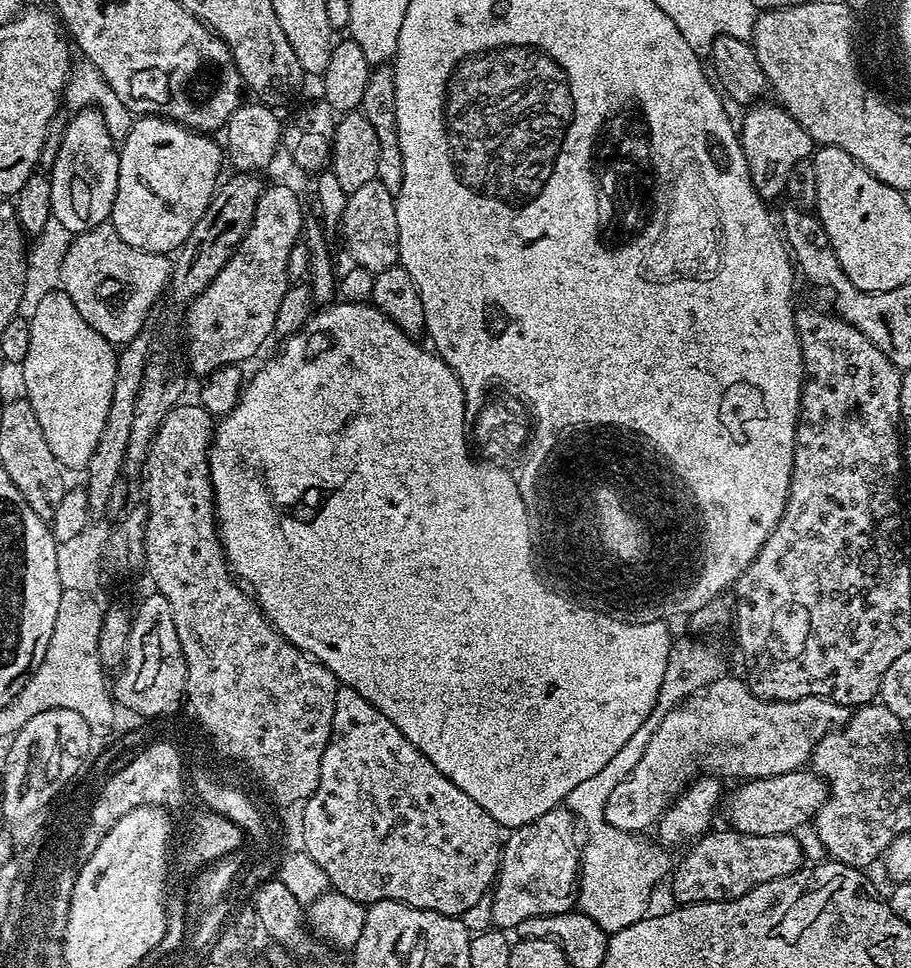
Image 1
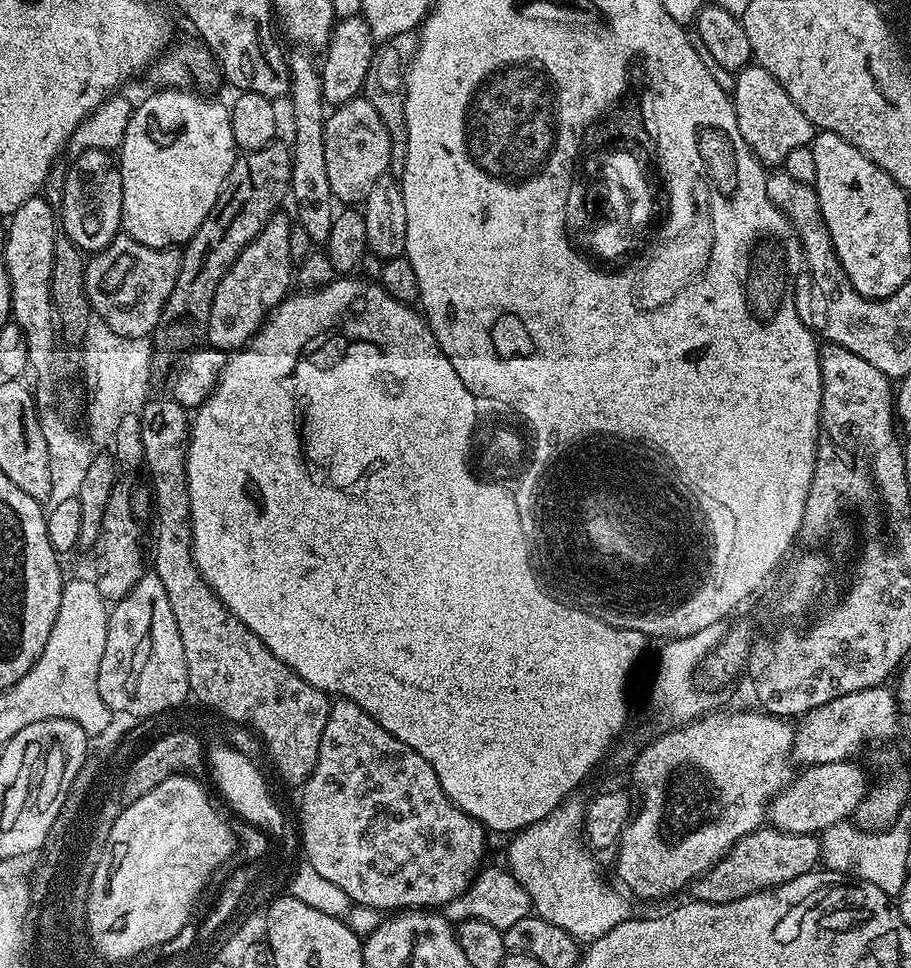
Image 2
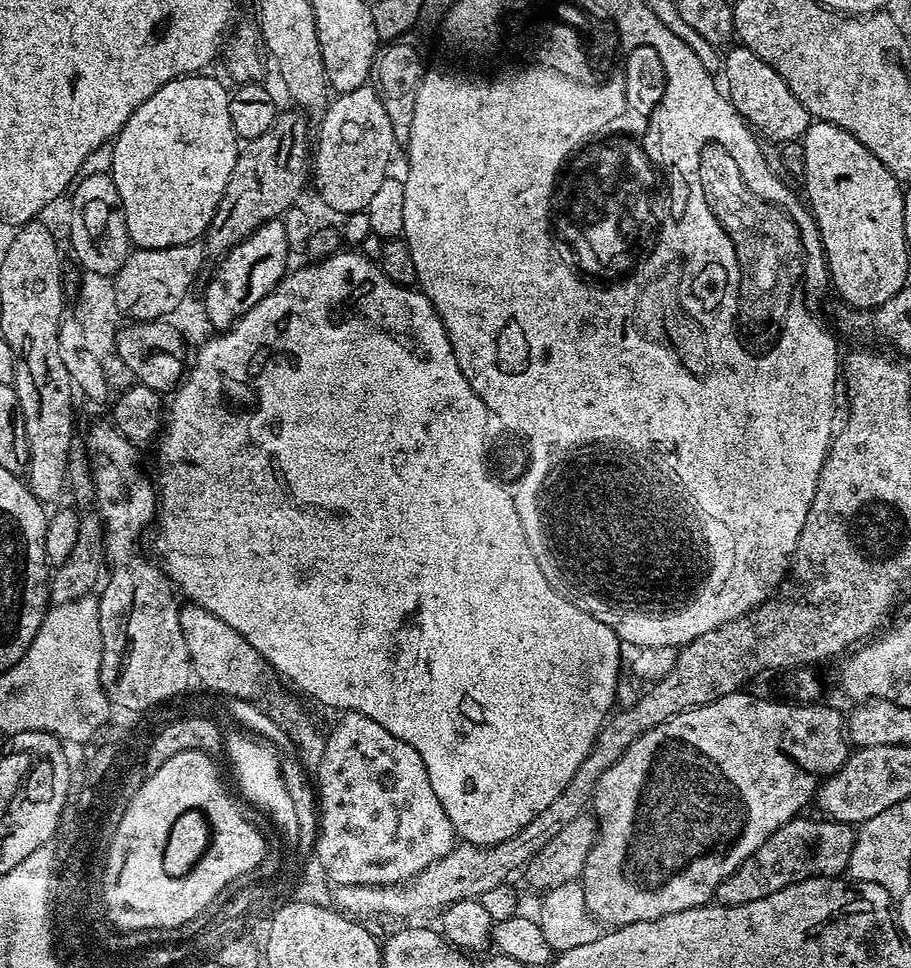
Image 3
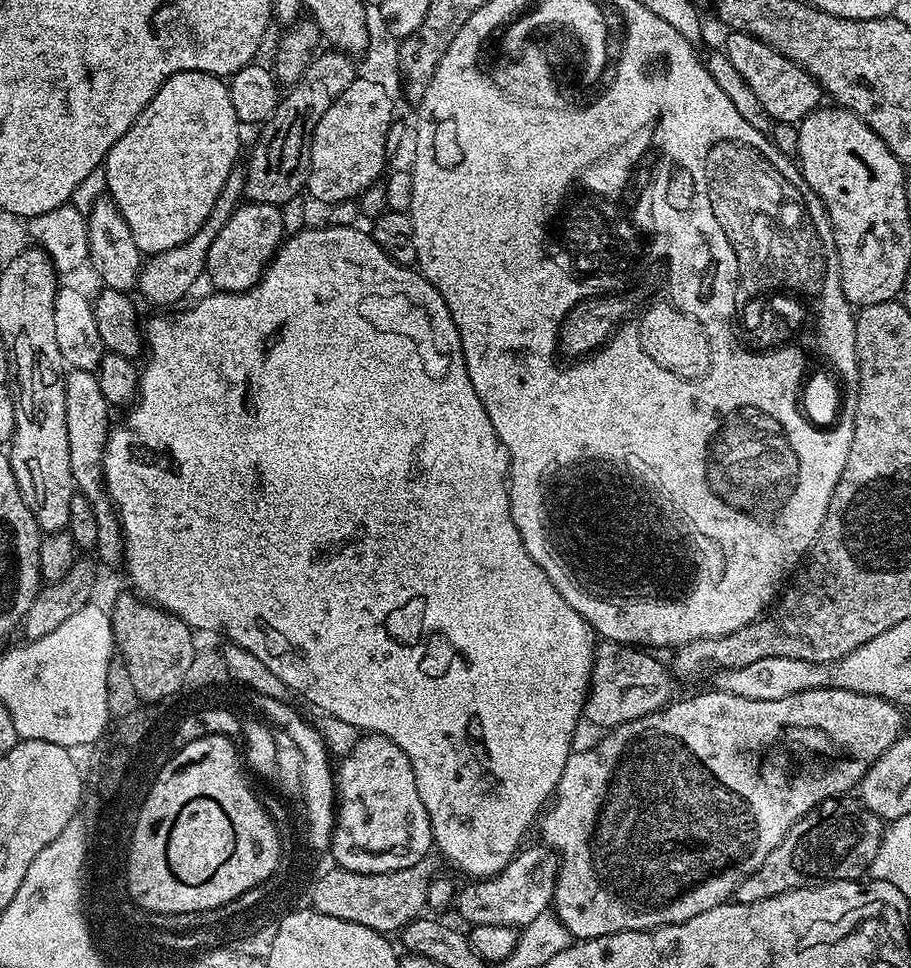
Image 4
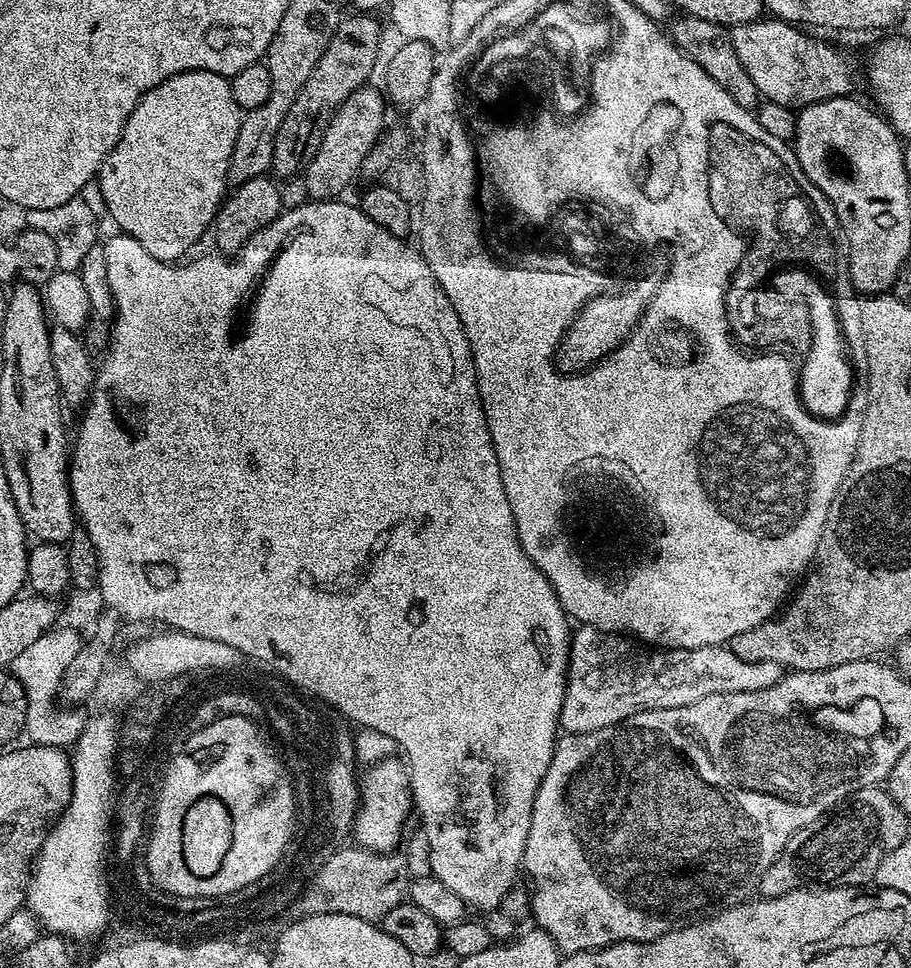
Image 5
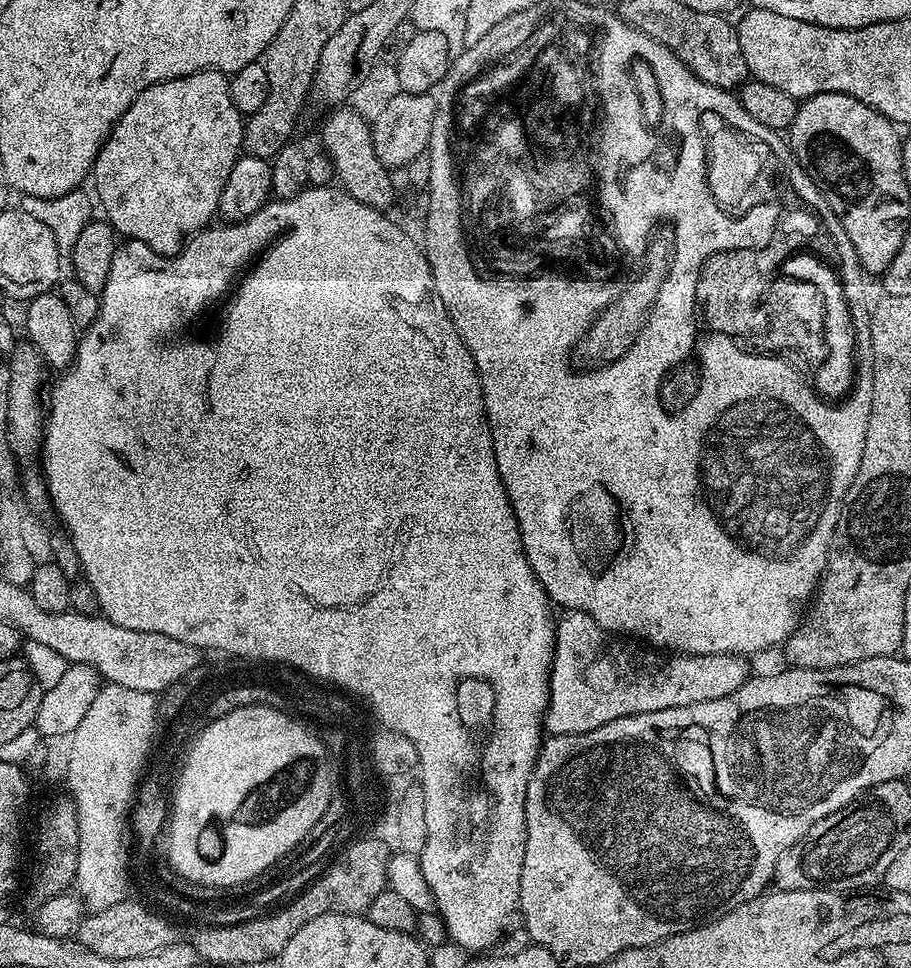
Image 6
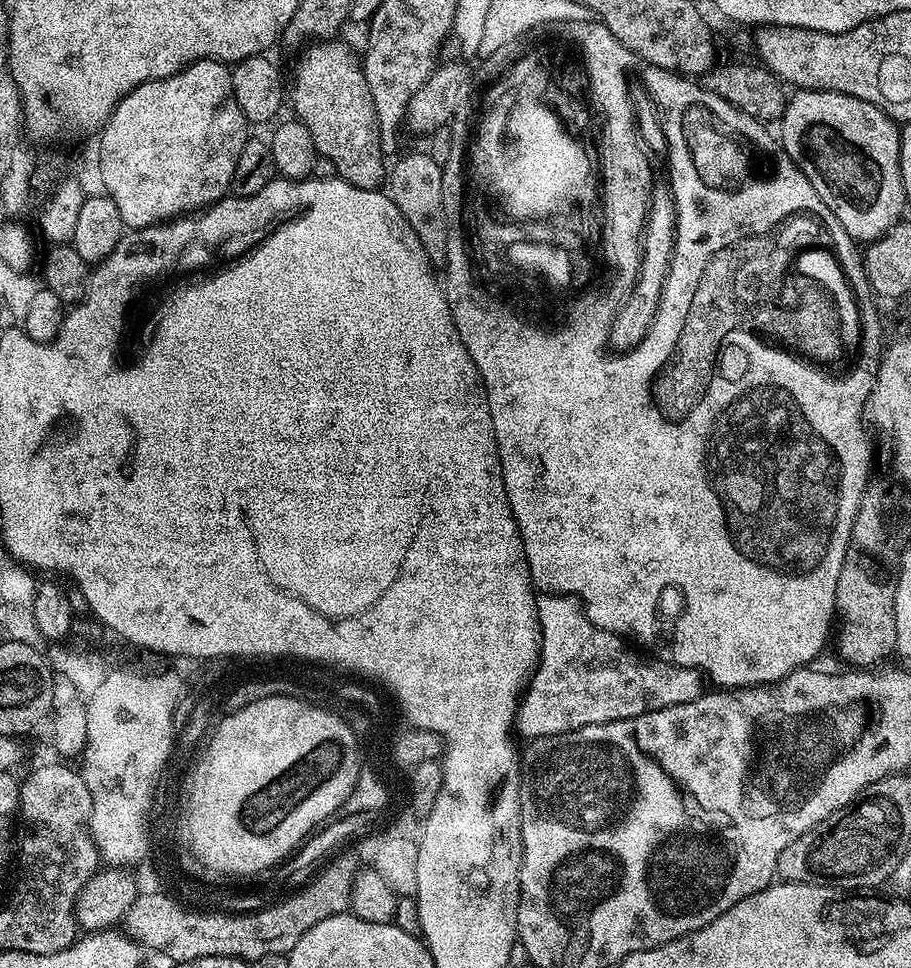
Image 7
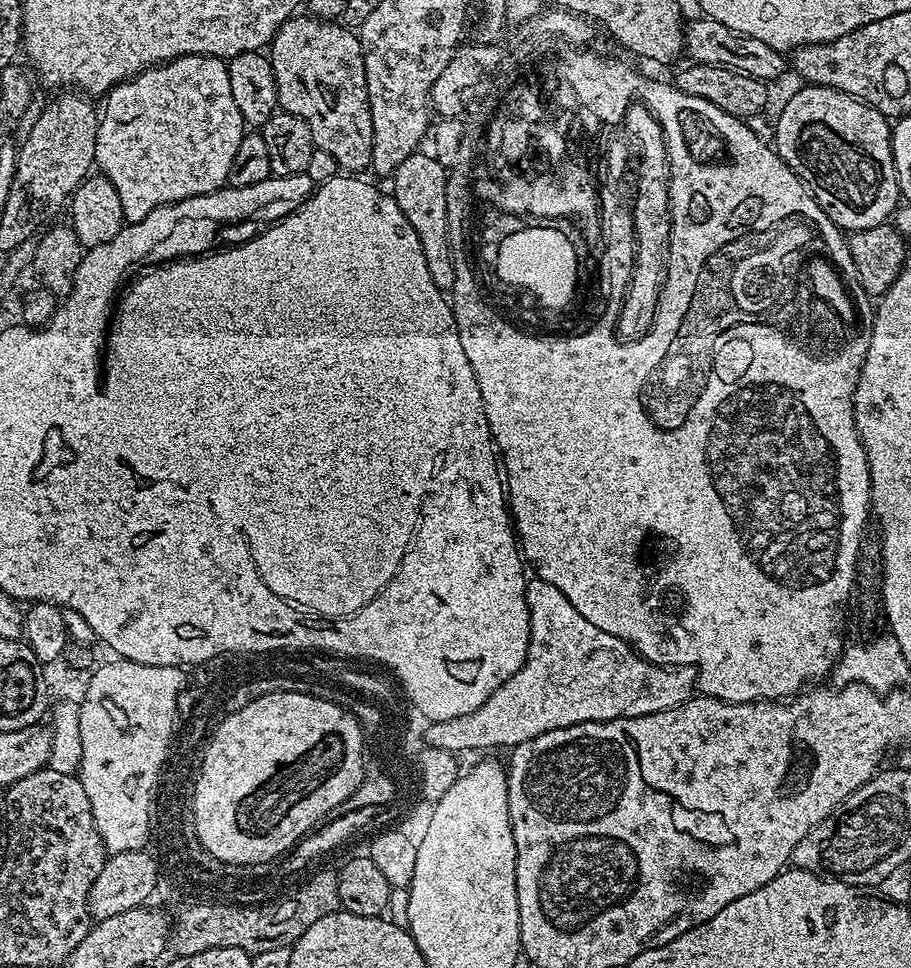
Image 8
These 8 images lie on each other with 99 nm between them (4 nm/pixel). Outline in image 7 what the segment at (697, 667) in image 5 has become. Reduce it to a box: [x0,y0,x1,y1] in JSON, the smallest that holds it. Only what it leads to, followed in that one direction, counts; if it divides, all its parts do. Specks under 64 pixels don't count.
[515,594,702,736]

